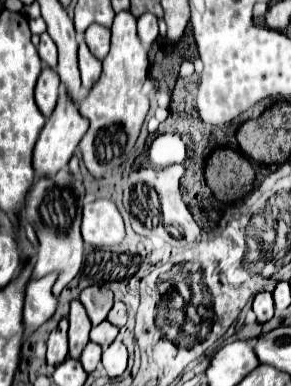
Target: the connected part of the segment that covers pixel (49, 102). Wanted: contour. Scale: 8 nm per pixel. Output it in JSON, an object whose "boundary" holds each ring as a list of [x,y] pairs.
{"boundary":[[[45,67],[39,75],[37,87],[35,87],[35,103],[43,117],[49,117],[57,103],[57,91],[59,91],[59,77],[53,69]]]}

